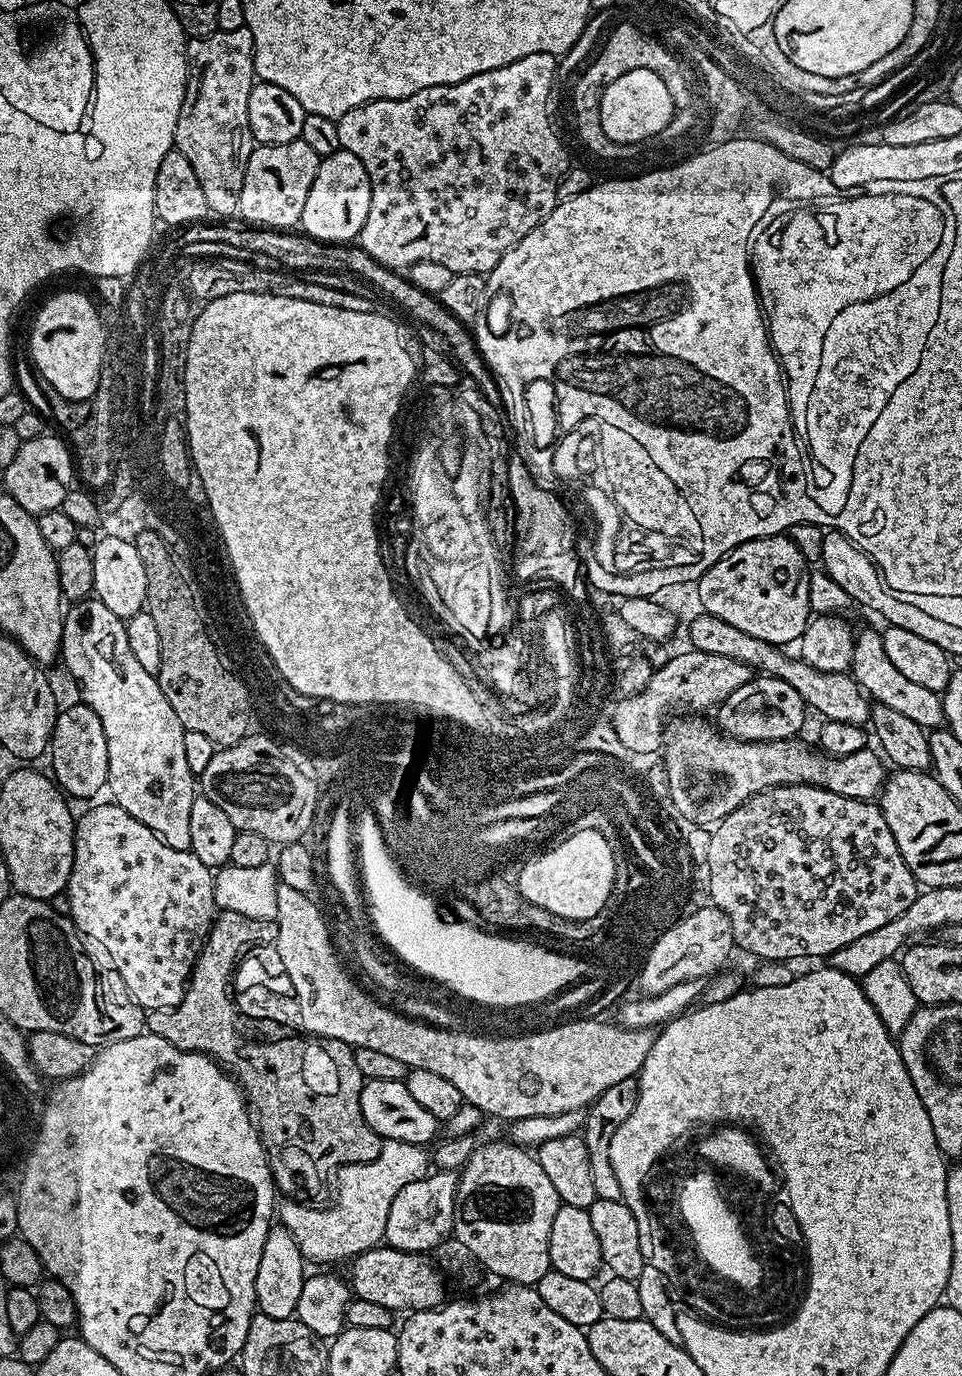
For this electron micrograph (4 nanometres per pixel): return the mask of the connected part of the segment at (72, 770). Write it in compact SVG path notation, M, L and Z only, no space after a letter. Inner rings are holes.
M83 702L75 703L57 711L50 745L50 772L61 792L69 797L77 796L80 800L91 801L96 798L91 796L105 791L108 782L106 734L102 731L102 722L98 722L98 714L94 714L94 710L90 710L90 706Z

